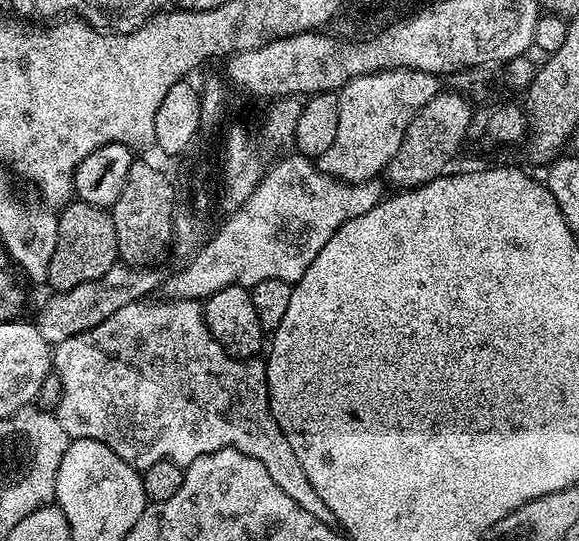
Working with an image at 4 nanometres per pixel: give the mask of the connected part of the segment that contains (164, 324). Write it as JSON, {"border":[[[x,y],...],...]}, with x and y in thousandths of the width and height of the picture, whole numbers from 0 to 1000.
{"border":[[[242,555],[216,562],[216,569],[195,577],[195,584],[188,584],[188,591],[181,591],[174,599],[168,599],[133,621],[126,621],[119,628],[100,634],[93,641],[92,684],[102,697],[107,721],[107,734],[98,745],[98,771],[105,791],[112,791],[117,811],[152,810],[154,813],[180,817],[190,832],[202,835],[202,843],[209,843],[209,850],[216,850],[216,858],[233,863],[242,872],[256,869],[257,863],[278,850],[292,850],[313,863],[321,863],[325,854],[340,850],[340,843],[366,839],[377,832],[389,830],[392,824],[399,824],[404,832],[415,832],[430,843],[447,847],[458,858],[465,880],[472,880],[478,902],[485,902],[485,909],[492,909],[492,917],[499,917],[499,924],[520,932],[520,939],[527,939],[527,946],[534,946],[547,961],[570,967],[573,963],[572,943],[561,932],[561,924],[554,924],[554,917],[547,917],[534,880],[527,880],[527,865],[520,865],[520,850],[513,850],[504,824],[499,823],[499,813],[491,806],[489,793],[482,789],[478,776],[472,769],[468,741],[461,730],[459,675],[447,665],[415,665],[390,654],[382,643],[382,636],[375,636],[375,628],[361,614],[361,606],[351,590],[349,564],[344,558],[335,558],[333,555],[261,556],[264,555]]]}

